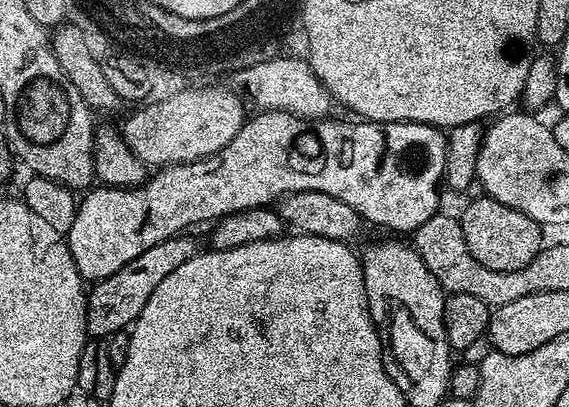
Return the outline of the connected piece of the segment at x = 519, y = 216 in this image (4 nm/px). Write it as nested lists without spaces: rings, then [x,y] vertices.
[[[487,196],[473,198],[467,204],[458,217],[462,236],[466,236],[466,248],[470,248],[470,256],[474,256],[478,264],[494,268],[494,272],[518,272],[518,268],[526,268],[526,264],[540,254],[546,239],[540,235],[540,223],[526,216],[526,212],[506,208],[506,204],[498,204],[498,200]]]

